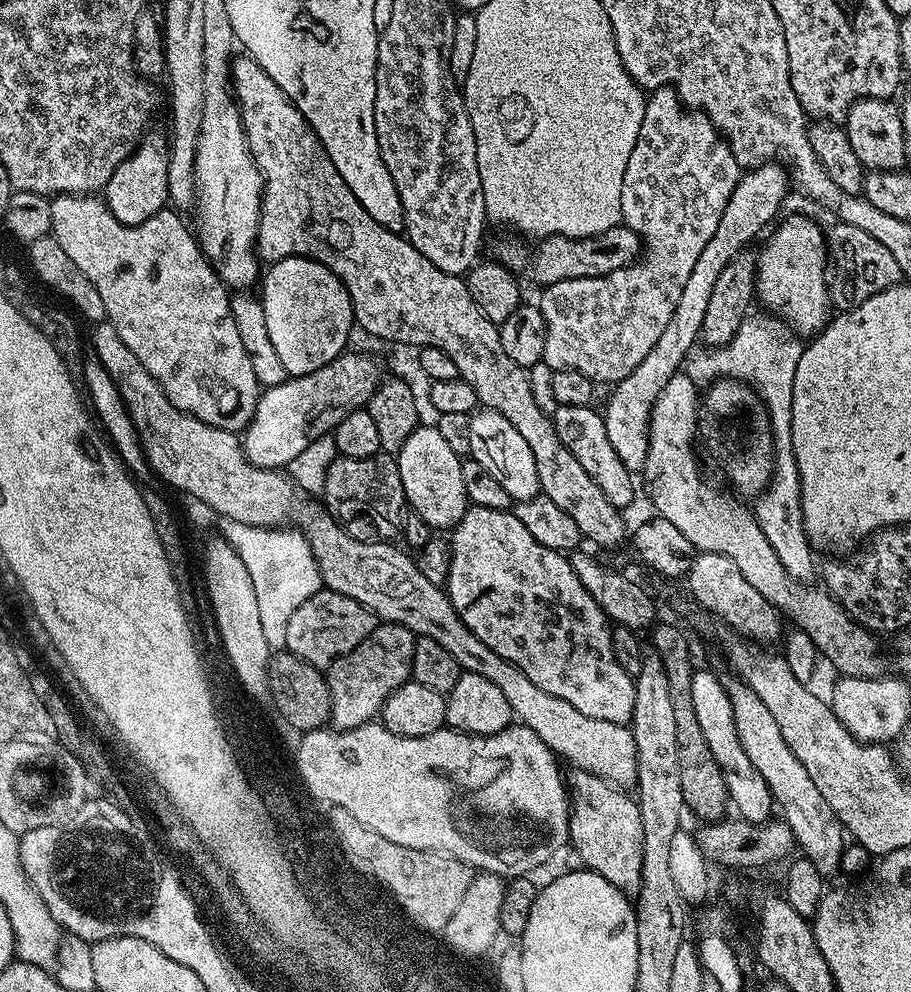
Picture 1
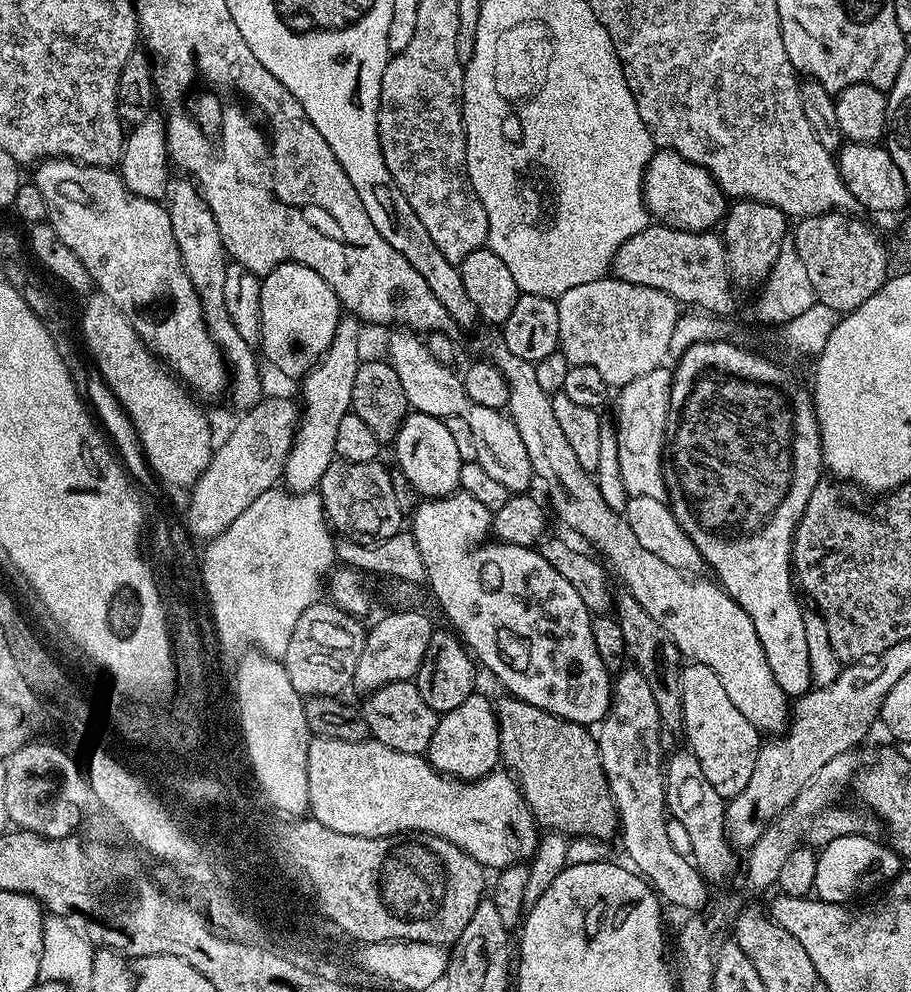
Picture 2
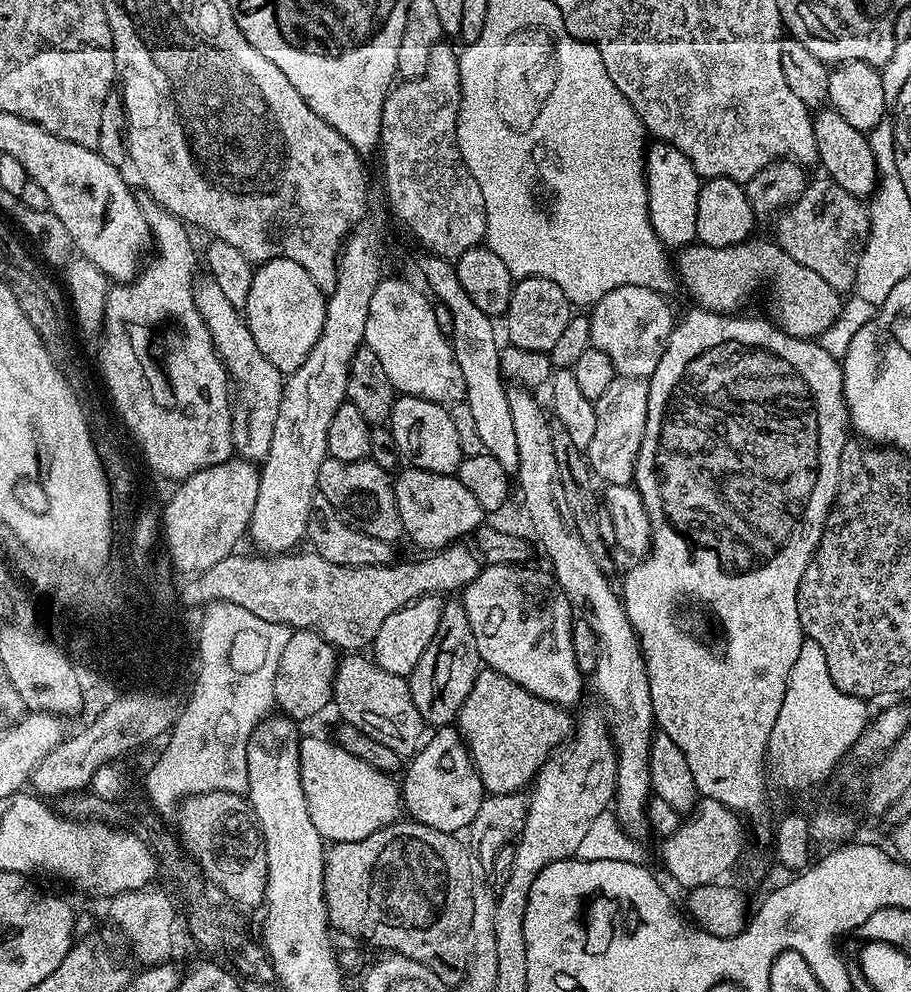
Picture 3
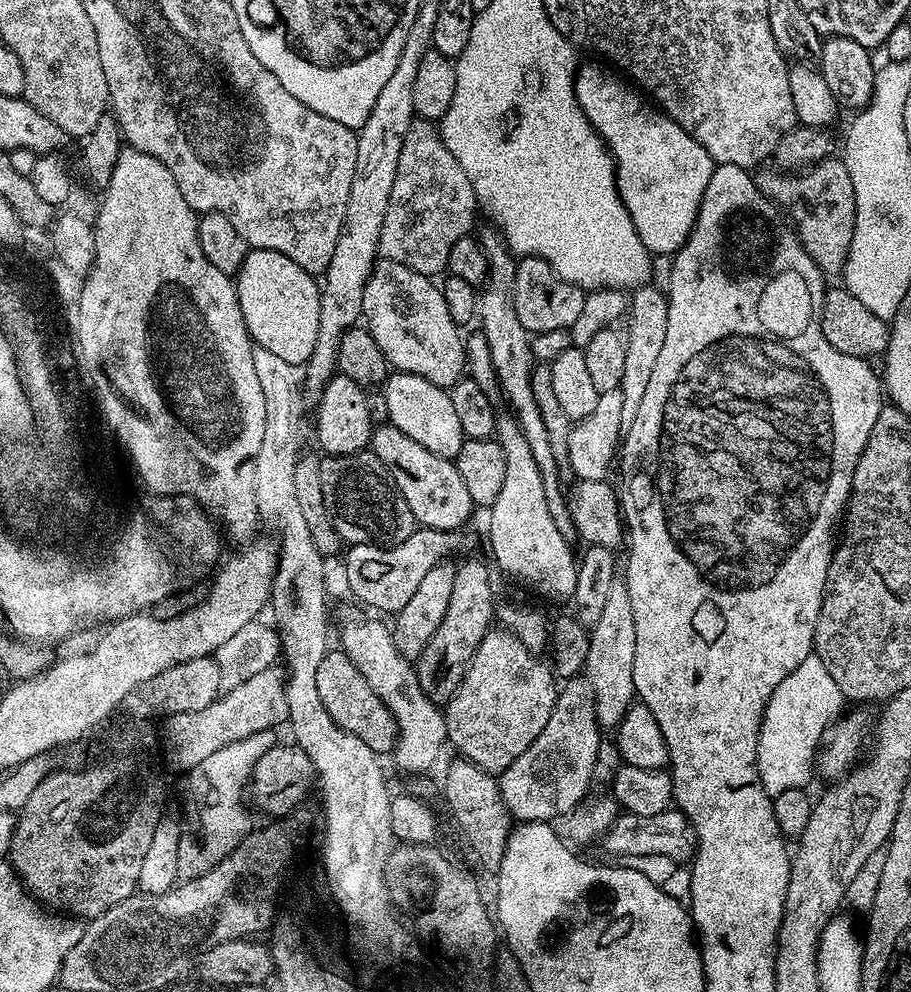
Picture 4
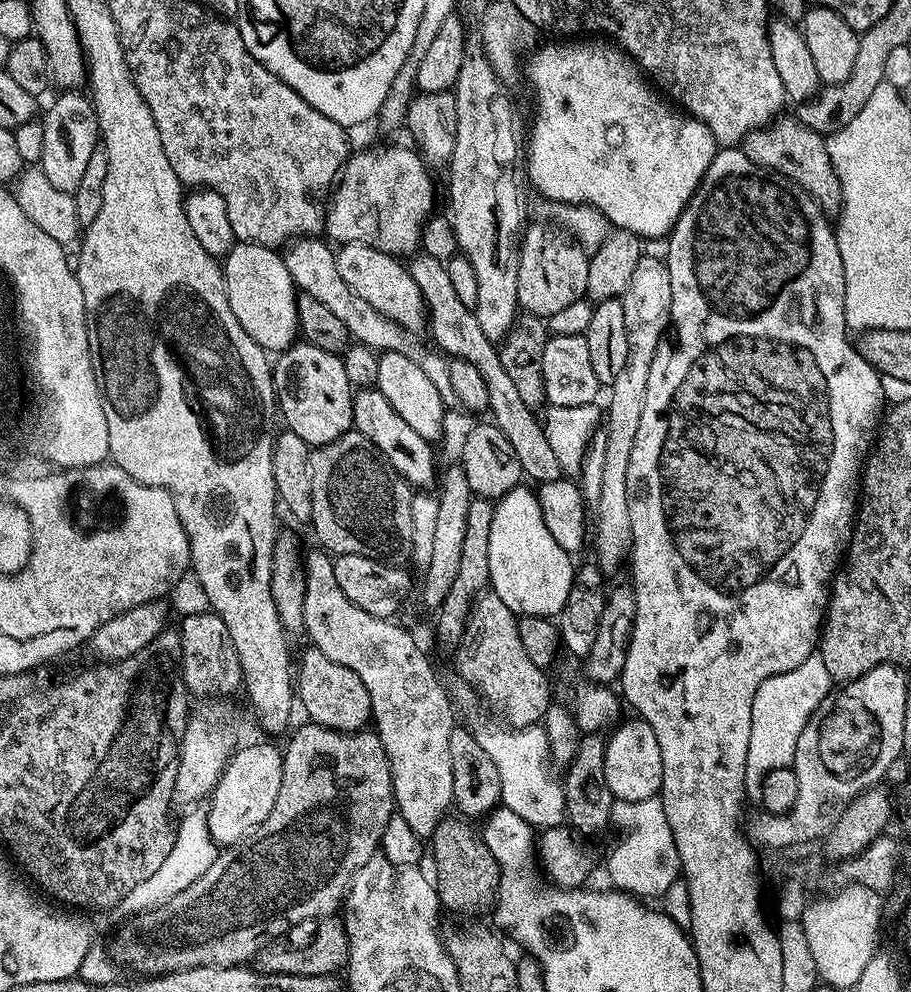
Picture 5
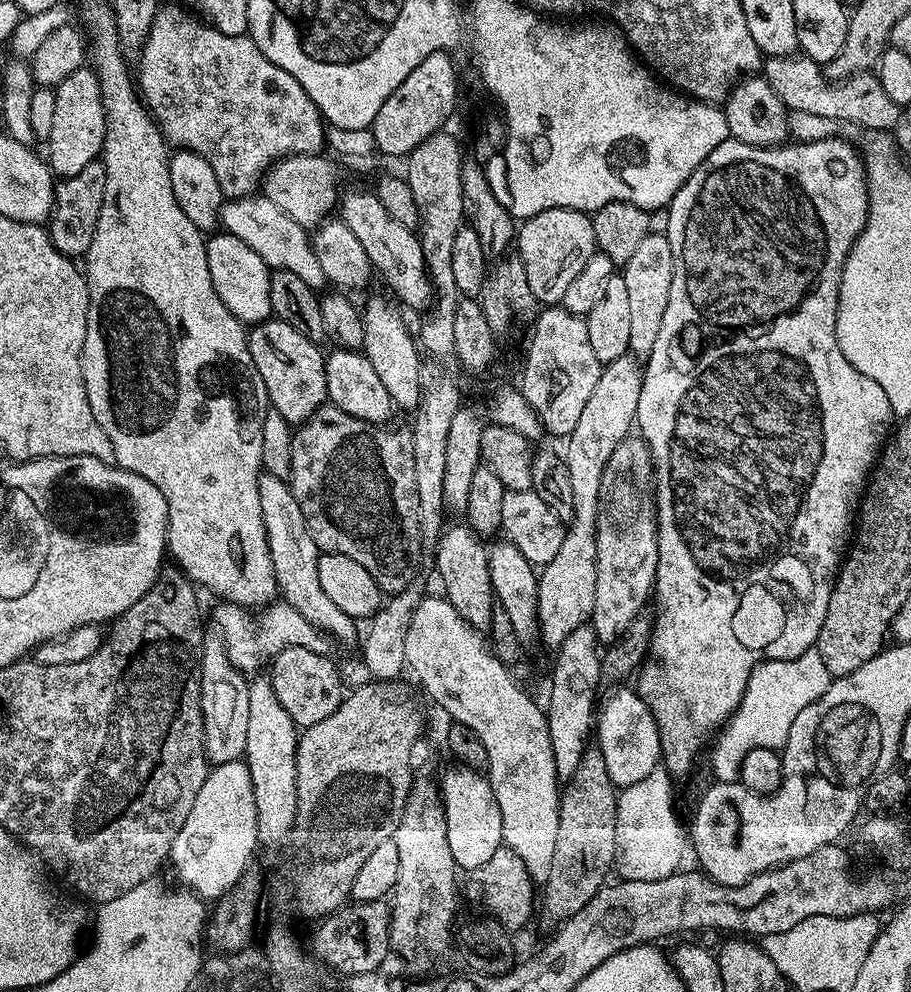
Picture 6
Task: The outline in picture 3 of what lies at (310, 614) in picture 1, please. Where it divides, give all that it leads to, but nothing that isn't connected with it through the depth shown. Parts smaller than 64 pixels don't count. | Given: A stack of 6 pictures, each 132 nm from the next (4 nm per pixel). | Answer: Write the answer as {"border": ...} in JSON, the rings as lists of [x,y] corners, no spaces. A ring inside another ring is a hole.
{"border":[[[307,630],[293,631],[286,642],[286,650],[282,650],[282,658],[278,662],[275,707],[288,719],[297,722],[318,715],[327,704],[329,707],[333,703],[332,683],[336,677],[337,663],[338,650],[318,633]]]}

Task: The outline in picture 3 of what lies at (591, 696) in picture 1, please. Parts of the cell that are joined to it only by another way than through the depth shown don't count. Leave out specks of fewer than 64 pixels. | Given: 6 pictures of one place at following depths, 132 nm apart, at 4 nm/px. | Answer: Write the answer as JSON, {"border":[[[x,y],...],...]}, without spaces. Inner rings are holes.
{"border":[[[408,466],[395,473],[392,489],[398,506],[398,518],[404,527],[404,536],[412,539],[418,547],[428,548],[424,550],[439,550],[463,541],[467,532],[468,535],[475,533],[485,523],[486,514],[482,506],[478,506],[474,494],[470,494],[470,490],[462,486],[455,474],[443,476]],[[488,564],[481,567],[480,573],[474,578],[474,582],[470,582],[462,590],[462,603],[466,610],[466,618],[470,618],[470,630],[474,634],[474,642],[478,642],[478,654],[487,667],[493,668],[495,672],[510,678],[514,682],[518,682],[520,686],[530,690],[532,694],[543,700],[548,700],[552,704],[561,706],[573,706],[572,704],[579,702],[580,695],[584,692],[584,681],[586,681],[585,674],[580,672],[578,662],[575,661],[574,638],[572,637],[574,609],[571,602],[566,598],[566,594],[558,586],[558,582],[551,571],[544,570],[544,572],[539,572],[534,567],[519,564]]]}

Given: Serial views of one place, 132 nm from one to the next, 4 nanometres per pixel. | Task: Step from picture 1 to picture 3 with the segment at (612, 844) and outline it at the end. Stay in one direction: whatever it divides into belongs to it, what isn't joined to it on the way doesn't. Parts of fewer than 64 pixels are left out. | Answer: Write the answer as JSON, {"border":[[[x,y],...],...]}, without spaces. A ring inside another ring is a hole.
{"border":[[[493,668],[481,670],[470,694],[466,694],[466,702],[462,702],[458,731],[472,754],[485,793],[510,795],[527,789],[552,751],[571,737],[574,716],[568,712],[567,707],[535,696]]]}

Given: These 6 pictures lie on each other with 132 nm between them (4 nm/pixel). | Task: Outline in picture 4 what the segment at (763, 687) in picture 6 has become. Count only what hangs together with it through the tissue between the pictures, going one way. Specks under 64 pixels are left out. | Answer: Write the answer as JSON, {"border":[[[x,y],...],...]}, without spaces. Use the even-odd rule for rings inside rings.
{"border":[[[814,654],[800,663],[770,694],[764,704],[756,747],[756,773],[760,785],[769,796],[791,788],[807,789],[814,776],[814,761],[821,747],[820,739],[833,720],[845,711],[846,701],[838,690],[838,682],[830,678],[826,662]]]}

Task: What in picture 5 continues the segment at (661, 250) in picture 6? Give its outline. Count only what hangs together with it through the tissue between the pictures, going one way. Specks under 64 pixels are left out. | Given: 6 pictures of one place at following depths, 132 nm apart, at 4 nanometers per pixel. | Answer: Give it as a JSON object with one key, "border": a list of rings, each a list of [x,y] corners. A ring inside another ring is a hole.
{"border":[[[641,255],[630,286],[622,297],[622,310],[626,314],[626,366],[622,366],[618,378],[610,385],[612,397],[606,408],[606,467],[602,470],[602,494],[596,501],[596,558],[595,563],[605,577],[611,578],[620,567],[625,567],[626,557],[632,547],[630,530],[630,506],[626,494],[626,466],[630,462],[630,450],[634,450],[634,434],[638,434],[638,422],[642,418],[642,406],[646,406],[646,382],[650,382],[650,362],[660,341],[665,339],[672,323],[672,295],[670,294],[670,270],[663,259]]]}

